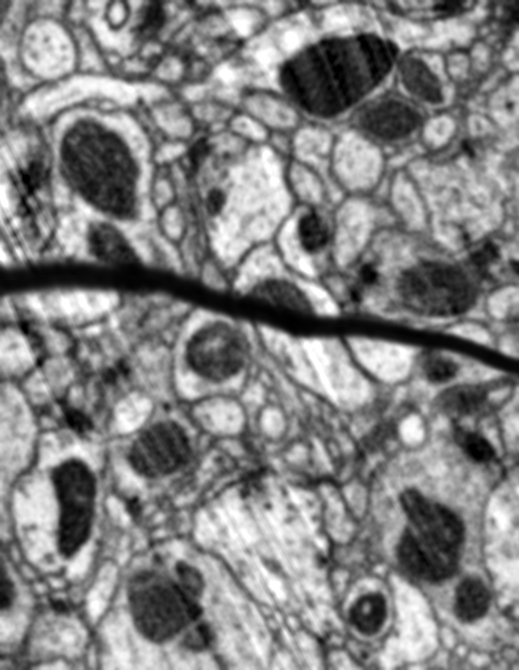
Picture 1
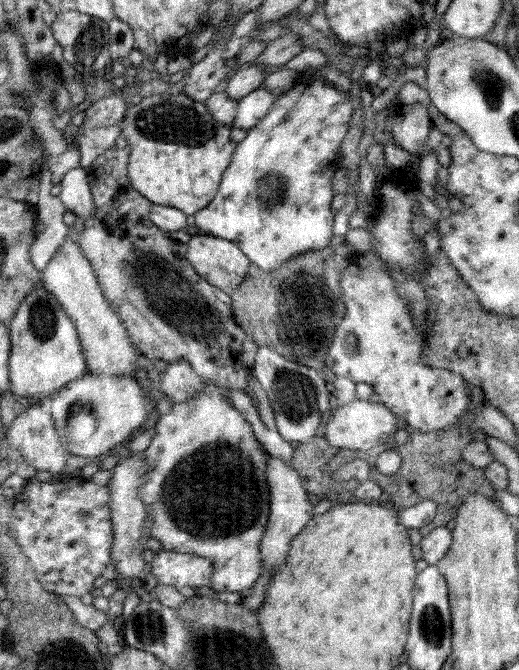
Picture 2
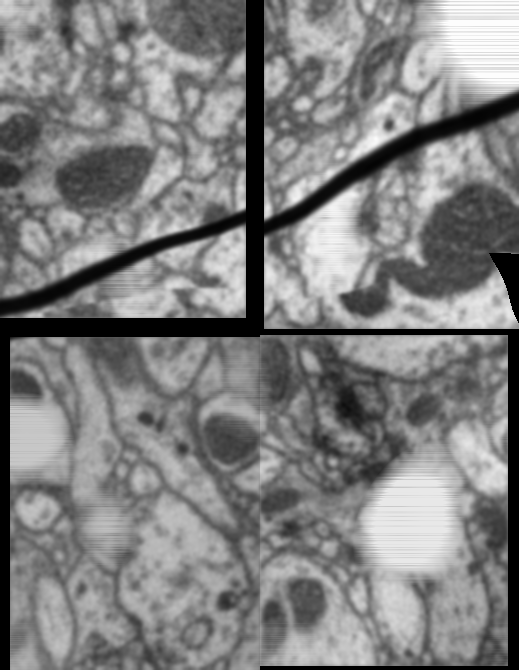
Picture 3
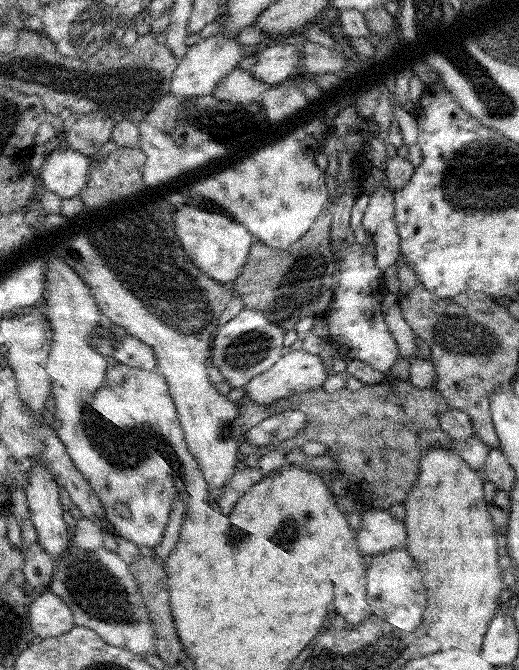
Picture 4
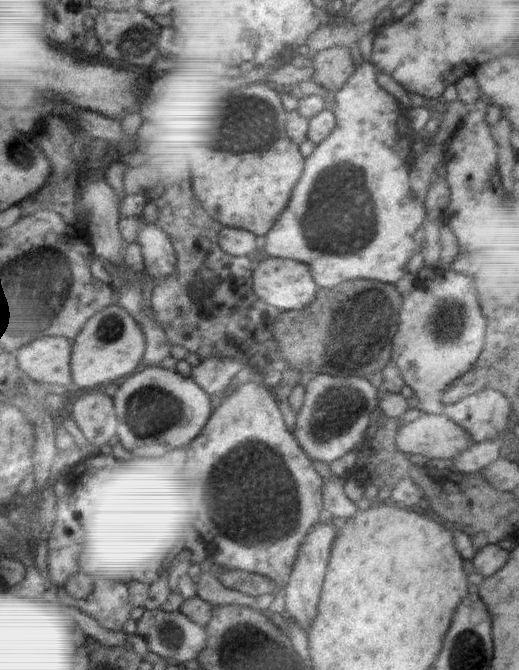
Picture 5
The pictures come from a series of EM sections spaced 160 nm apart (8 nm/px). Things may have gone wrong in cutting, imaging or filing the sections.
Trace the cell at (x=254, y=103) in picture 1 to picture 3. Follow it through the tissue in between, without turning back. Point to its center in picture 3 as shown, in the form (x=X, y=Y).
(x=222, y=102)

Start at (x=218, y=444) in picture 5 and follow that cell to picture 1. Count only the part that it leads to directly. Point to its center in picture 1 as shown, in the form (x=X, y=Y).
(x=270, y=534)

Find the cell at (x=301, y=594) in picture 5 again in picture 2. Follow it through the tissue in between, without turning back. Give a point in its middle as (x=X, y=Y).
(x=289, y=506)

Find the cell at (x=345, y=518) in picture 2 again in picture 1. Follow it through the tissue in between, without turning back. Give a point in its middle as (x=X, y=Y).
(x=185, y=650)

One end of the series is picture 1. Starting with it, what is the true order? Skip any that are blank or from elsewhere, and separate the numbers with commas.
1, 3, 4, 2, 5

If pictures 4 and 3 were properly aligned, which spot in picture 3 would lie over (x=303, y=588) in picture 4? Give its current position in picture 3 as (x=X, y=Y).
(x=346, y=654)

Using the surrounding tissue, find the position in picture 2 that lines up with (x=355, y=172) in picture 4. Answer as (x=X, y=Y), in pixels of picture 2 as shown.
(x=363, y=202)

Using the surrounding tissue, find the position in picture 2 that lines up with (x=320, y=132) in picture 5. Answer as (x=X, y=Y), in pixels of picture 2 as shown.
(x=242, y=117)

